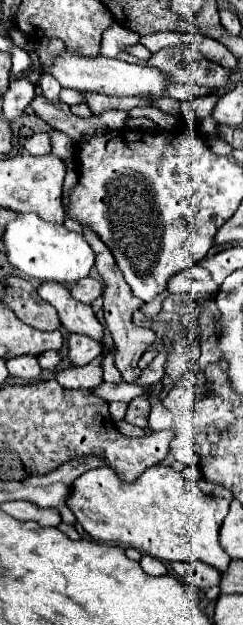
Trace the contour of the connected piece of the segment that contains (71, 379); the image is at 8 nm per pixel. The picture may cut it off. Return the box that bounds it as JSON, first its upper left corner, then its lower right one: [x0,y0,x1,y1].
[55,347,107,388]

